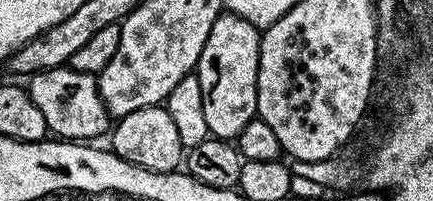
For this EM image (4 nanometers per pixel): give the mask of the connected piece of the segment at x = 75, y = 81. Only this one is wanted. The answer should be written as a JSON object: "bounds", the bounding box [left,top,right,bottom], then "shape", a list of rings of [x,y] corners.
{"bounds":[25,65,109,141],"shape":[[[69,65],[38,71],[30,76],[25,90],[31,95],[33,105],[41,109],[45,125],[52,136],[63,141],[95,141],[98,135],[109,131],[109,116],[103,99],[99,96],[96,76],[75,71]]]}

